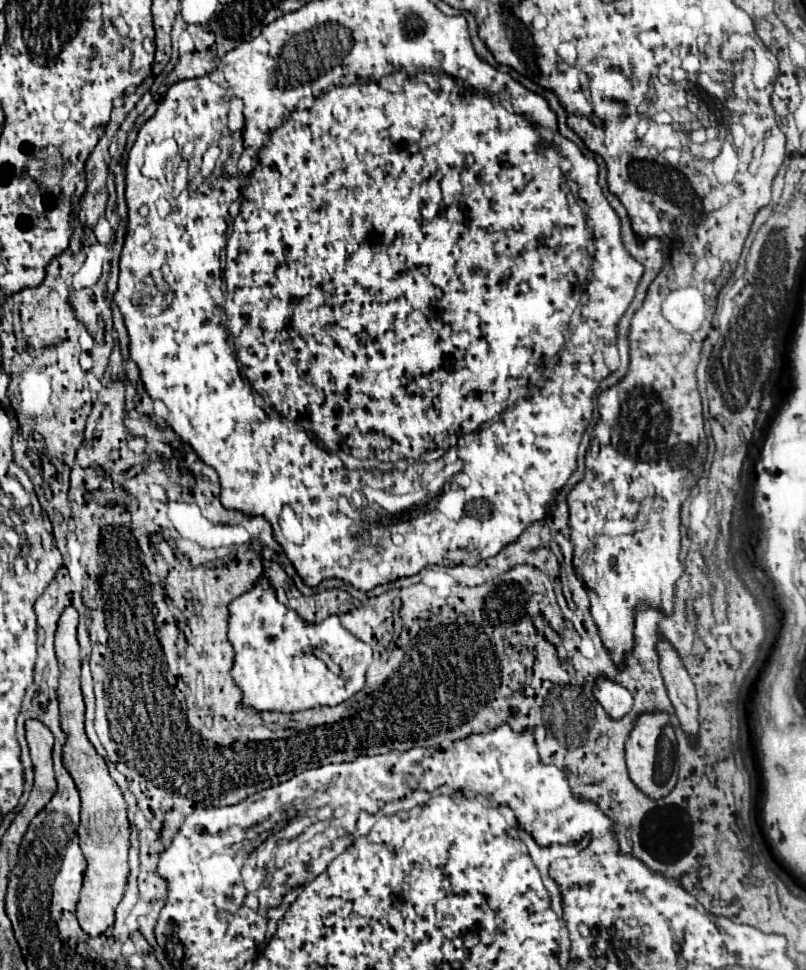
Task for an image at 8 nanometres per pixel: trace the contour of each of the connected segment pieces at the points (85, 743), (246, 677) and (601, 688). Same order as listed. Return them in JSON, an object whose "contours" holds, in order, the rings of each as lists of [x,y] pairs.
{"contours":[[[[66,607],[58,621],[56,631],[56,657],[62,669],[58,699],[62,709],[62,727],[68,733],[66,749],[64,749],[64,765],[68,773],[74,777],[82,799],[82,813],[80,813],[80,845],[86,857],[86,881],[82,885],[82,897],[78,901],[78,921],[82,929],[96,937],[104,933],[108,927],[114,925],[114,913],[124,897],[128,885],[128,849],[130,849],[130,821],[128,821],[128,805],[116,781],[108,773],[106,761],[96,753],[94,745],[88,741],[84,731],[84,697],[80,691],[80,655],[78,655],[78,627],[80,615],[74,607]]],[[[262,579],[254,589],[250,589],[248,593],[244,593],[242,597],[238,597],[238,599],[234,599],[234,601],[230,603],[230,633],[228,633],[228,637],[230,637],[230,643],[234,645],[234,651],[236,651],[234,667],[232,667],[230,673],[232,673],[234,681],[238,681],[240,689],[242,689],[242,695],[244,695],[244,697],[242,697],[242,703],[244,703],[244,705],[250,705],[250,707],[254,707],[254,709],[258,709],[258,711],[298,713],[298,711],[306,711],[306,709],[314,709],[314,707],[336,707],[336,705],[348,701],[350,697],[354,697],[358,691],[364,689],[364,685],[366,685],[366,671],[368,671],[368,667],[370,667],[370,663],[372,663],[372,649],[370,649],[370,645],[366,645],[364,641],[356,639],[352,633],[348,633],[348,631],[340,625],[338,617],[332,615],[332,617],[328,617],[326,621],[322,621],[322,623],[318,623],[318,625],[306,625],[292,609],[284,607],[284,605],[276,599],[274,589],[270,587],[270,583],[268,583],[266,579]]],[[[598,679],[594,683],[594,695],[598,703],[604,707],[604,711],[616,721],[632,711],[632,703],[634,703],[632,695],[622,685],[610,679]]]]}

